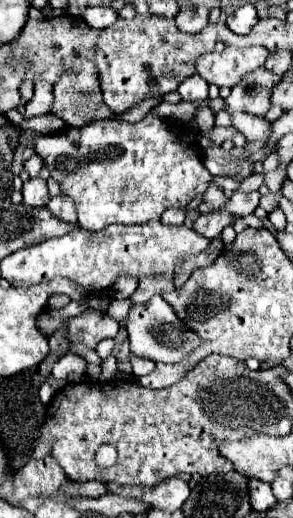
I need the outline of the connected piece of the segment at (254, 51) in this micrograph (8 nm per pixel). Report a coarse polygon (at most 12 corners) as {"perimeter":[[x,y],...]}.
{"perimeter":[[227,46],[199,56],[197,72],[211,84],[233,88],[263,66],[263,46]]}

